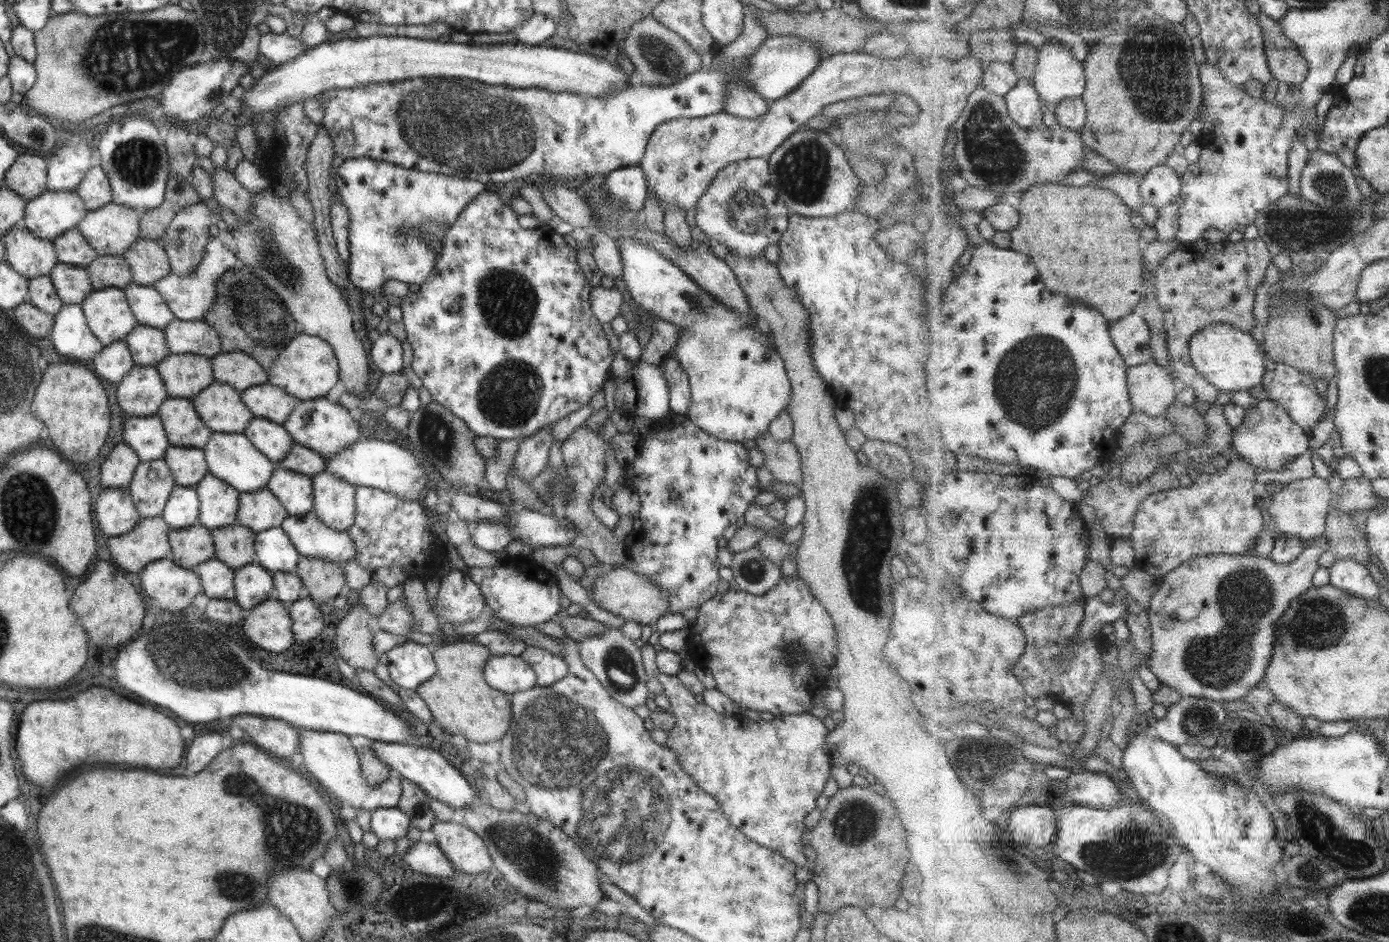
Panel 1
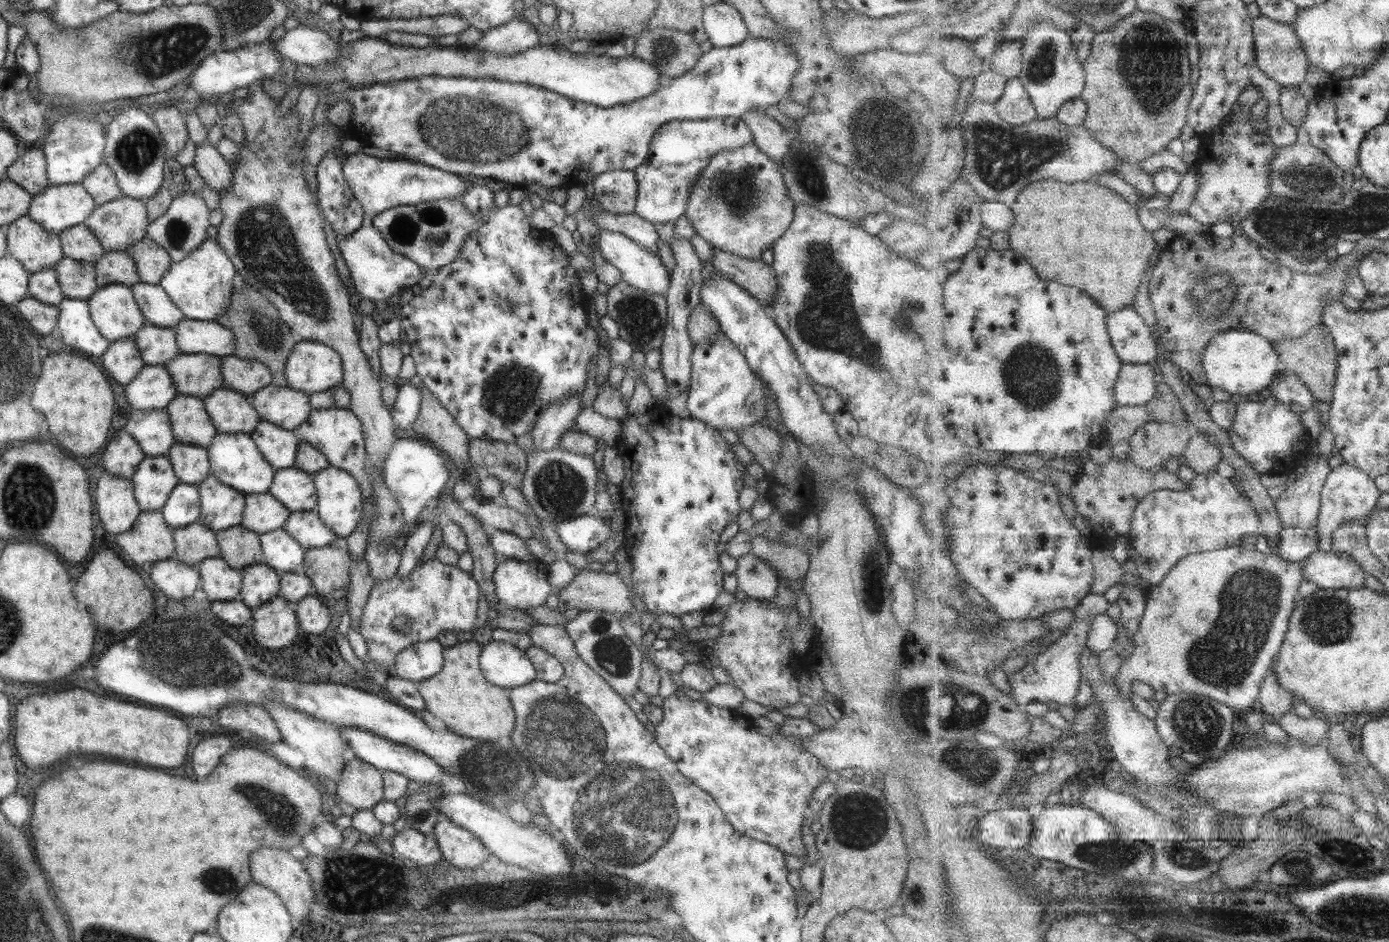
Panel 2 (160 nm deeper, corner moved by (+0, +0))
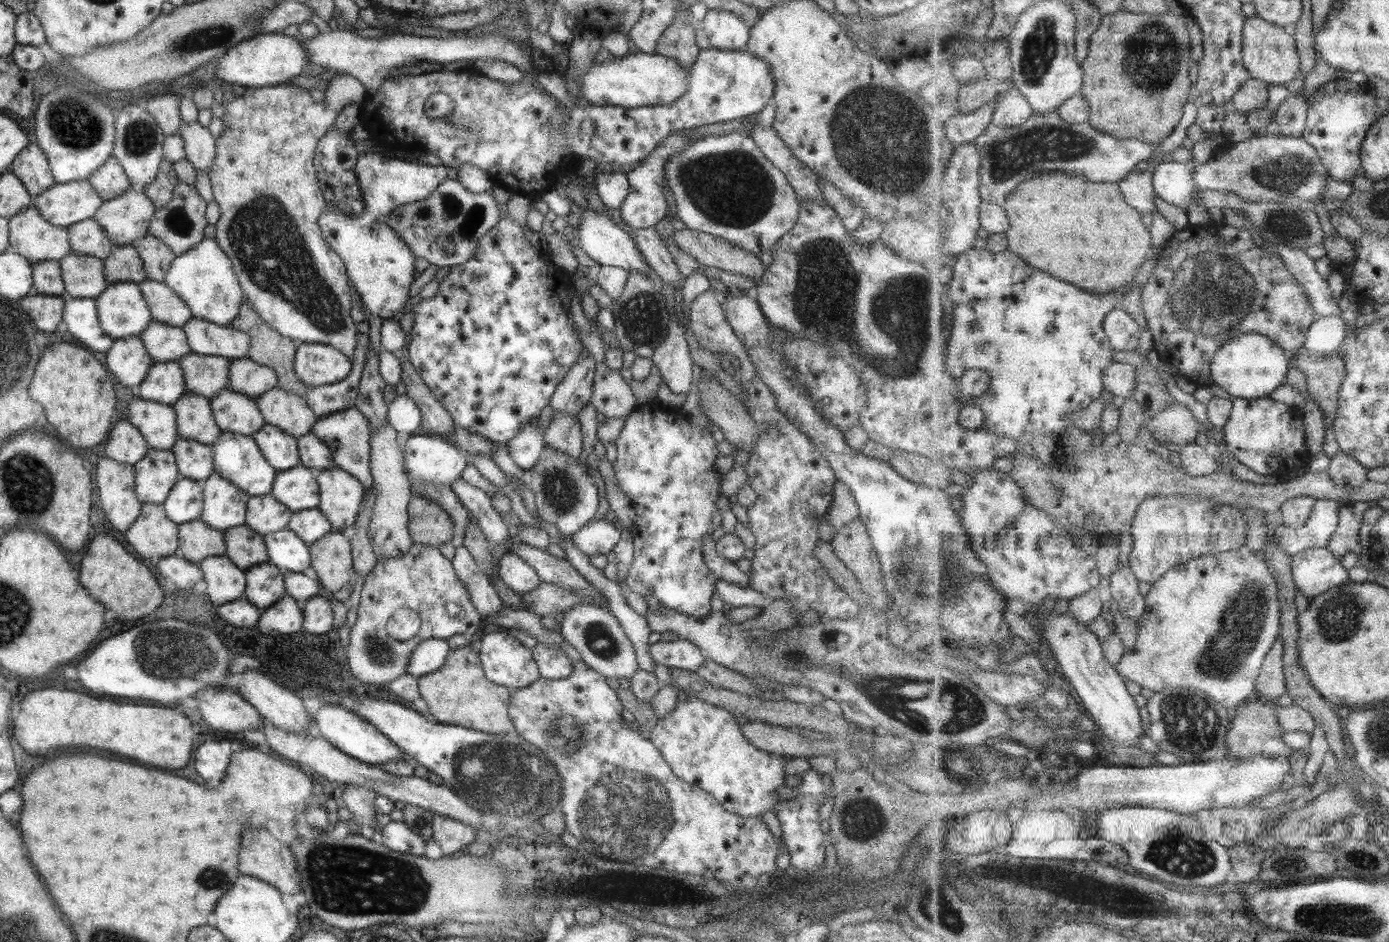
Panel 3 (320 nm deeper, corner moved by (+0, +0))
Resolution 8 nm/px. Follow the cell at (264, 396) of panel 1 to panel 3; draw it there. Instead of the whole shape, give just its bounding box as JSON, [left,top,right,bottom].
[255,386,317,437]

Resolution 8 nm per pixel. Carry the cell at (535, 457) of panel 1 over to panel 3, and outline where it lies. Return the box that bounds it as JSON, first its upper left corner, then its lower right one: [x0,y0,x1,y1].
[548,352,596,415]

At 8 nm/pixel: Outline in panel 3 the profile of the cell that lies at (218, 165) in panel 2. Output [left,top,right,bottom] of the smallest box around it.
[179,122,214,172]

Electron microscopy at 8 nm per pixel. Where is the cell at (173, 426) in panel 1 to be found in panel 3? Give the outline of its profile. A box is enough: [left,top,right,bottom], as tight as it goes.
[172,390,221,445]

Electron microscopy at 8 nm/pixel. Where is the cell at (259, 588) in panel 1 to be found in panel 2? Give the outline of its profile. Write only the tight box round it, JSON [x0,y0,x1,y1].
[238,563,280,610]

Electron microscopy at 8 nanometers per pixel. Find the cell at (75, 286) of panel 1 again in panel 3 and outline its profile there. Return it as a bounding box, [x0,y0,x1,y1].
[58,251,106,299]

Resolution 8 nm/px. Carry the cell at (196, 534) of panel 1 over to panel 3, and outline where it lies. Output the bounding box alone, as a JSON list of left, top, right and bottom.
[178,520,225,563]

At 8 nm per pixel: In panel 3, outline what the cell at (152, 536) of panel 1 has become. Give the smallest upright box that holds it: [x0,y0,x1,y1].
[123,503,179,558]

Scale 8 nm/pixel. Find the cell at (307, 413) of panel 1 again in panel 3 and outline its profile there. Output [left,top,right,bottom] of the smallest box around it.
[310,406,372,492]

